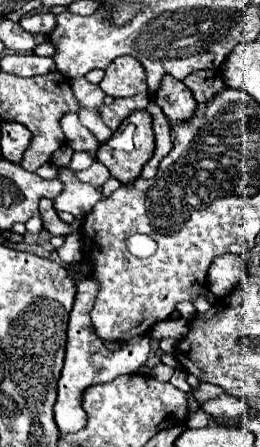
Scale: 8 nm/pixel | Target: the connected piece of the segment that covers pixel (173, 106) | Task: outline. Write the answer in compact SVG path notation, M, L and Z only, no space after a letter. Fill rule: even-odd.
M171 76L163 78L163 84L159 84L159 92L153 92L151 100L163 110L163 114L173 124L191 118L197 106L191 90Z

